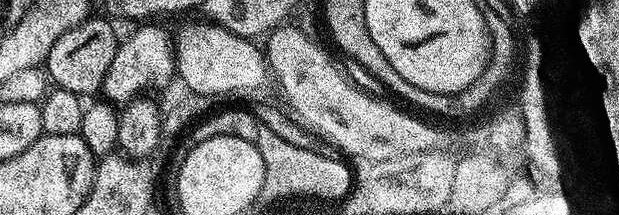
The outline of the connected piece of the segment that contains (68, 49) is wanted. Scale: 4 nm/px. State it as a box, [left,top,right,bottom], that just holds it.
[46,16,119,96]

